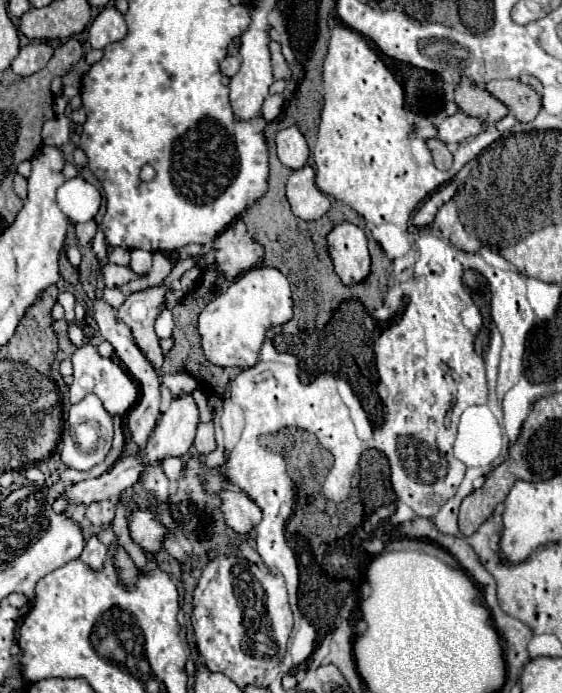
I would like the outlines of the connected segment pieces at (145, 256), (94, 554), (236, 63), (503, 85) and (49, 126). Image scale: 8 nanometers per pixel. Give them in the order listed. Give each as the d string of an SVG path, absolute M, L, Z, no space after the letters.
M131 250L131 270L135 270L137 274L145 274L151 268L151 260L153 260L153 252L147 250Z
M91 536L89 542L85 544L79 560L87 566L91 566L91 570L101 570L103 568L103 562L105 562L105 556L107 556L107 546L103 546L97 536Z
M225 56L225 58L221 60L221 72L223 72L225 76L229 76L229 78L239 72L239 66L241 66L241 60L239 60L237 56Z
M491 80L485 88L501 100L519 122L533 120L541 110L541 96L533 86L521 80Z
M59 114L43 124L43 144L63 146L65 142L69 142L69 118Z

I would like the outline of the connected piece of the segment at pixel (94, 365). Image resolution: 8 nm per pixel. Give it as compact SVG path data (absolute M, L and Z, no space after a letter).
M83 344L75 350L75 354L71 356L73 362L73 383L69 388L69 400L71 404L83 400L87 394L97 394L99 400L103 402L103 408L113 416L125 416L127 410L135 404L137 400L137 386L131 380L131 376L111 358L101 358L97 354L97 348L91 344Z

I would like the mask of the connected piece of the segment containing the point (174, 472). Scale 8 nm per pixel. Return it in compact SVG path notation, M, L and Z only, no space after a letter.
M165 458L165 460L161 462L161 466L163 466L165 476L167 476L169 480L177 480L183 462L181 462L181 458Z

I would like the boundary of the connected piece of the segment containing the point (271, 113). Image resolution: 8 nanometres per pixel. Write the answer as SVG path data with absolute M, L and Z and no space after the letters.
M273 94L273 96L267 96L265 102L263 102L263 108L261 108L261 116L265 118L265 122L273 122L277 118L277 114L281 112L281 106L283 106L283 96L281 94Z

